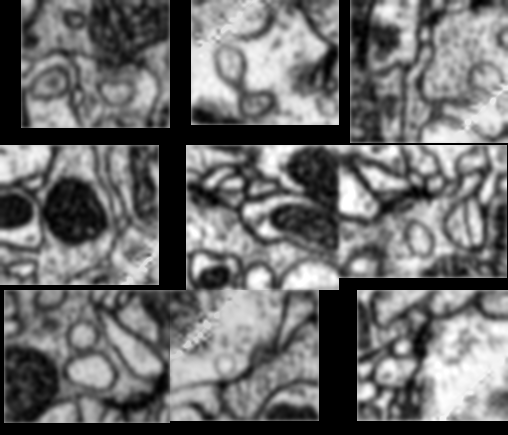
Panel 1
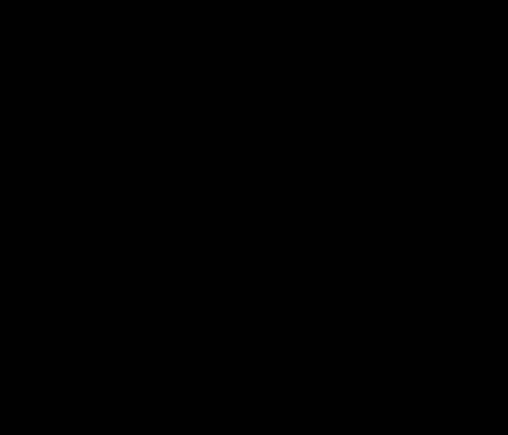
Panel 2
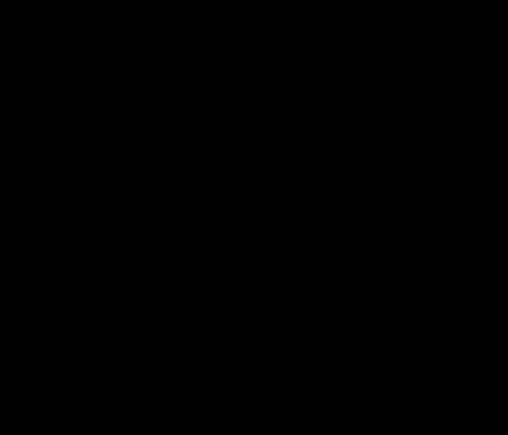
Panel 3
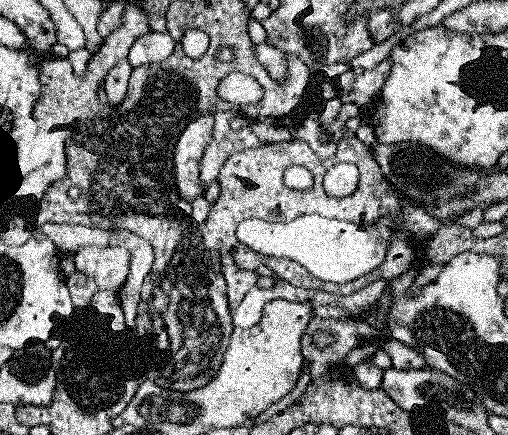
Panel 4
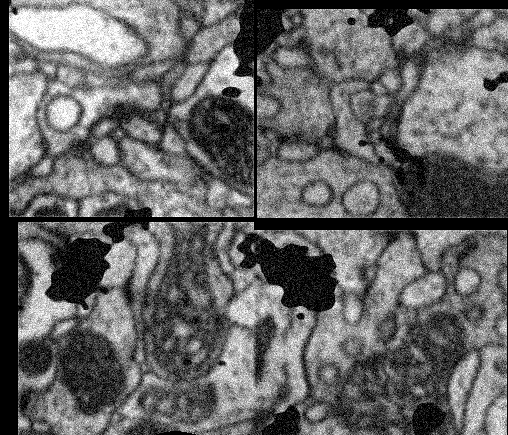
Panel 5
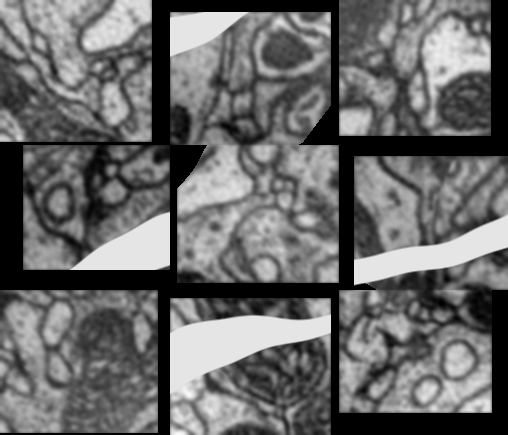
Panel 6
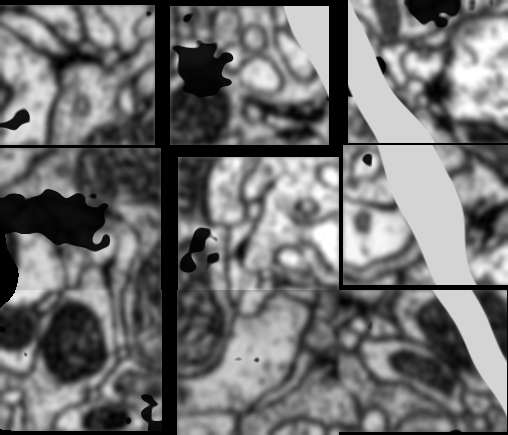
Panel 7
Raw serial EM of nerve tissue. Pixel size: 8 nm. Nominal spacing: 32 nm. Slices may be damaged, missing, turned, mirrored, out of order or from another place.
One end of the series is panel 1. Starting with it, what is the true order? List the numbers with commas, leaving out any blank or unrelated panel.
1, 7, 4, 6, 5

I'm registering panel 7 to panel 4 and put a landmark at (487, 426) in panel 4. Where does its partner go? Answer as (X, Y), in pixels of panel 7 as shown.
(458, 402)

